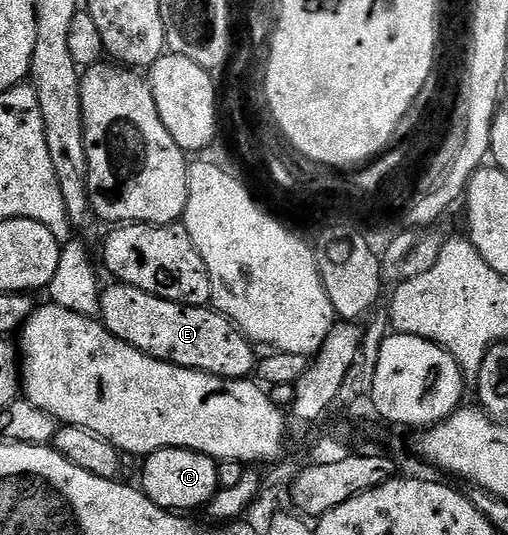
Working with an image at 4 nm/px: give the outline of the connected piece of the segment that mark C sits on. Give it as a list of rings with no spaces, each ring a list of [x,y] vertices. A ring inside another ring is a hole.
[[[160,449],[157,452],[145,457],[144,468],[142,470],[142,483],[140,488],[144,494],[158,507],[171,512],[190,512],[192,508],[200,509],[208,505],[220,489],[218,462],[208,457],[206,454],[197,453],[190,449]]]

